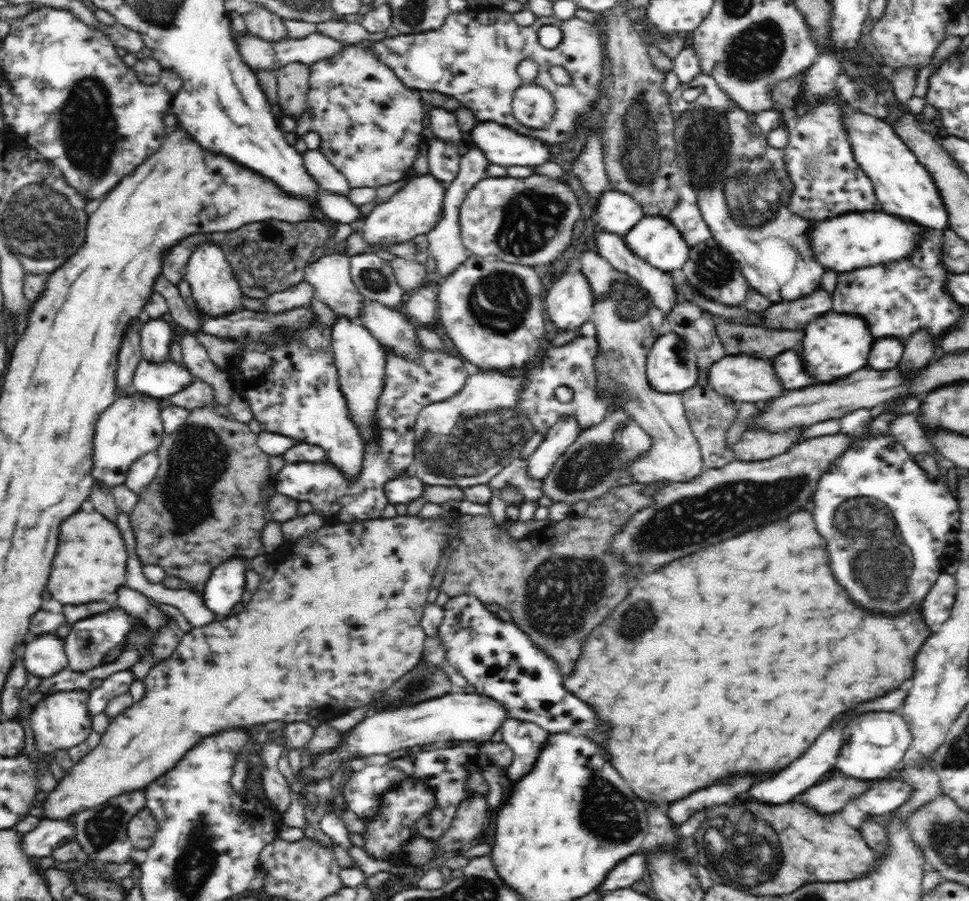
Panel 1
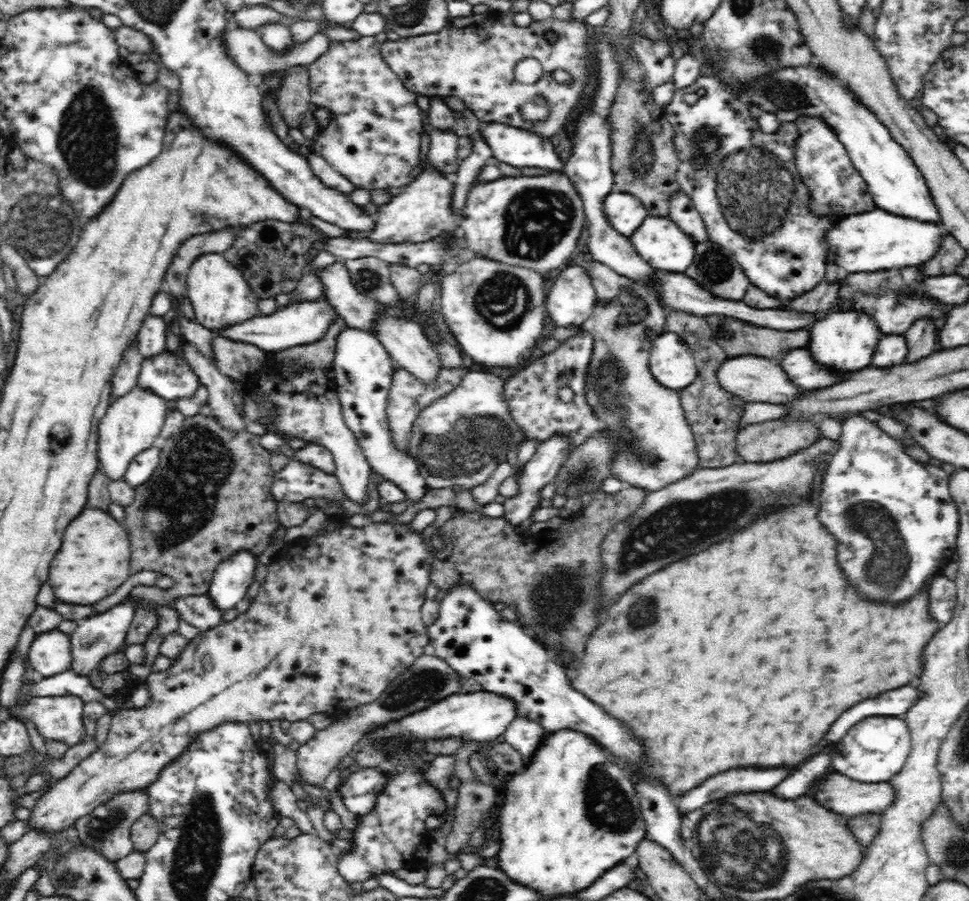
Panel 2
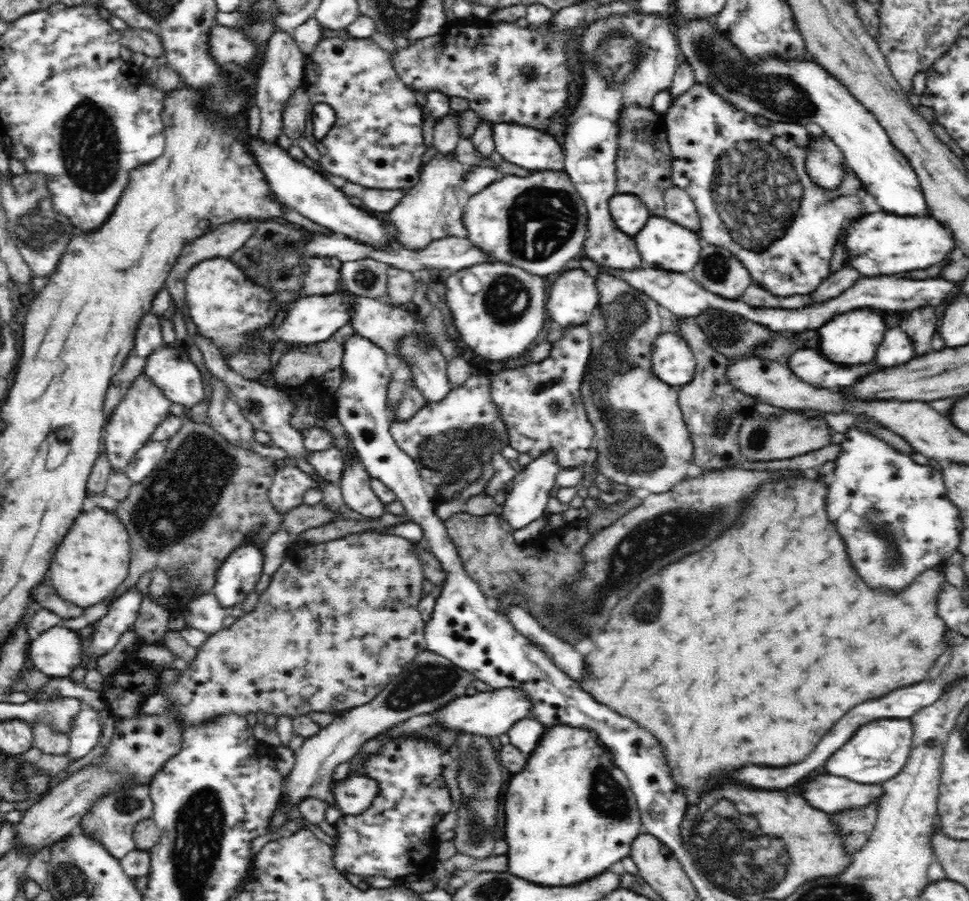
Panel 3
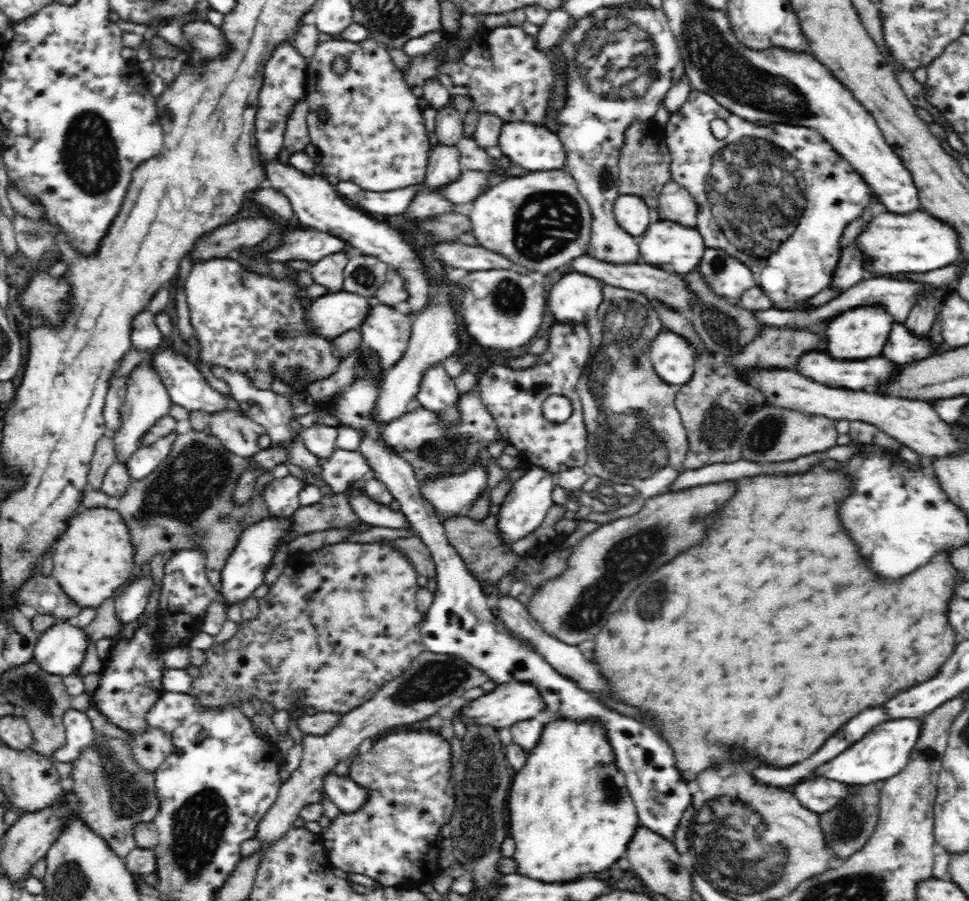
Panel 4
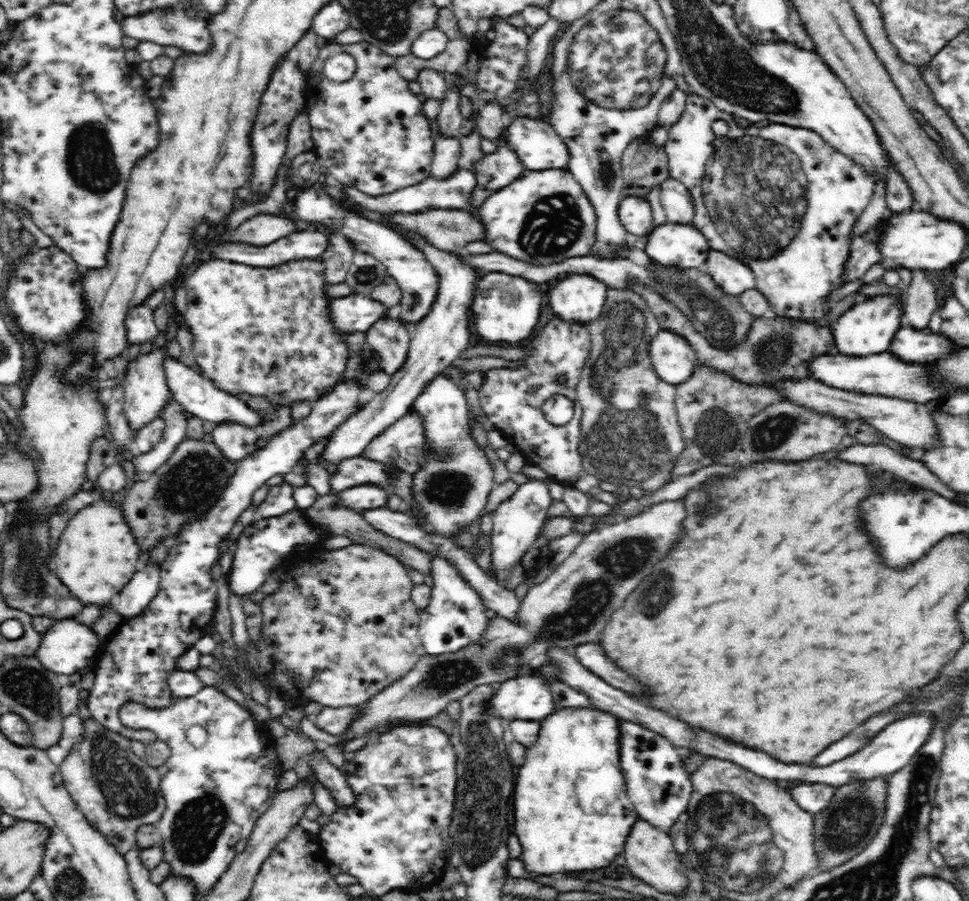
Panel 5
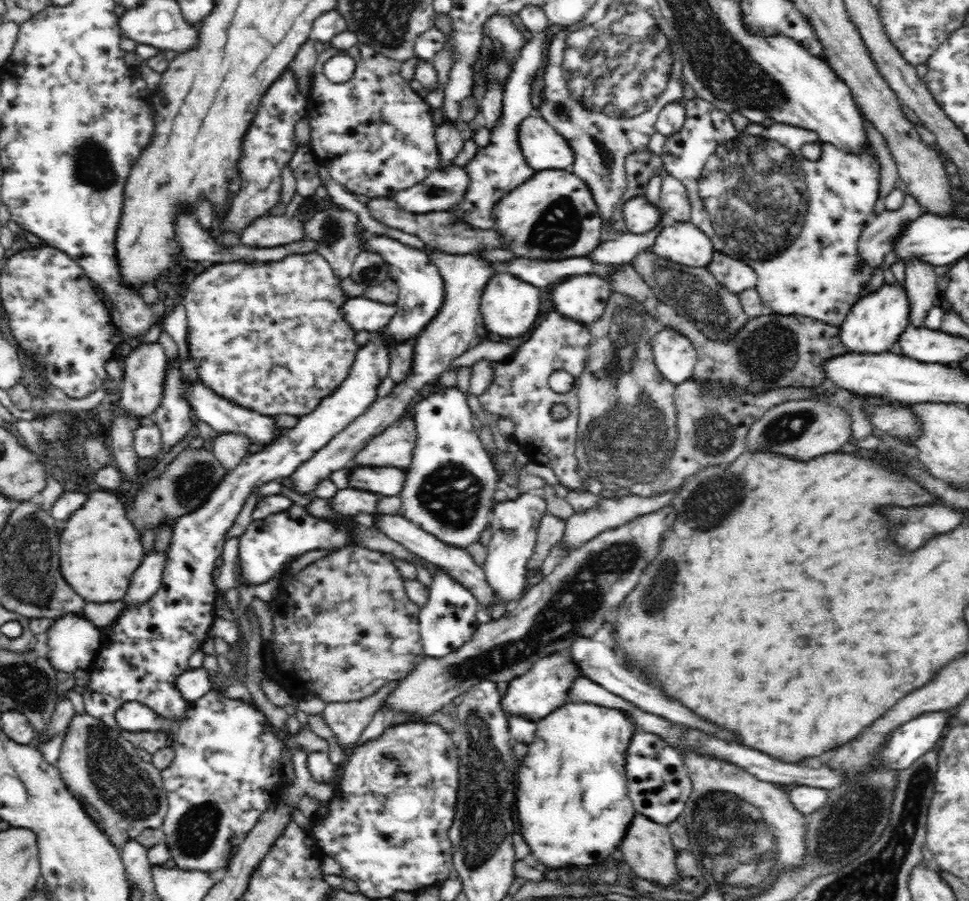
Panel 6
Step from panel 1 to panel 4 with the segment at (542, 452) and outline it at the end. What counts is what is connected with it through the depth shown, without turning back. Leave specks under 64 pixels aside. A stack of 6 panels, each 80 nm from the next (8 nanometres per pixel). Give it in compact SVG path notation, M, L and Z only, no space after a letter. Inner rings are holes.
M530 465L527 471L512 486L504 502L496 511L499 530L502 531L502 537L507 542L514 544L520 538L526 538L538 528L548 510L553 506L551 498L552 488L556 485L556 476L544 466Z

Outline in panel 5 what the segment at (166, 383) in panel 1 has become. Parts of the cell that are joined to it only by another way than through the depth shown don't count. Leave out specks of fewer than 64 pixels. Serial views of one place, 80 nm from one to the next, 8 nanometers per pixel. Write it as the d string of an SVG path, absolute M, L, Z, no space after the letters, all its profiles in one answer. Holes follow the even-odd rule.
M165 354L164 360L164 371L166 372L170 393L172 398L184 408L184 411L193 416L198 416L202 420L214 422L215 425L225 424L224 422L235 422L246 428L255 428L265 424L256 410L249 408L238 397L219 390L211 381L198 374L196 370L186 367L178 359L172 359L167 354Z

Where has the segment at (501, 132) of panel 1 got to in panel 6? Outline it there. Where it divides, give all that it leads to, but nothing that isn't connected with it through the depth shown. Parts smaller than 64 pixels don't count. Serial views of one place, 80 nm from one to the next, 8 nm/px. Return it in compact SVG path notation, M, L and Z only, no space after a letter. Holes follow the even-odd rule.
M535 114L522 120L517 128L519 148L526 156L526 165L536 171L569 170L574 163L574 151L550 124Z

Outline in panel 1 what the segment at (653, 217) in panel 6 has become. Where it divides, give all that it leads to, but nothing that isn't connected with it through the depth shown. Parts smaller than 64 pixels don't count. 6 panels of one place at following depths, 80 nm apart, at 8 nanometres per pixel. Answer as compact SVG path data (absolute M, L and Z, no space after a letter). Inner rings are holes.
M611 189L603 192L594 207L596 227L601 232L624 236L645 214L640 204L629 194Z

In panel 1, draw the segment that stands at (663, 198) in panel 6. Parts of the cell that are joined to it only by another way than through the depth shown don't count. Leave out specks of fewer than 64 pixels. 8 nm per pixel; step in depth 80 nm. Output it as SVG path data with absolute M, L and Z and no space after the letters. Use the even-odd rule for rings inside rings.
M679 199L674 209L666 217L676 226L686 243L691 246L706 242L711 232L701 215L699 206Z

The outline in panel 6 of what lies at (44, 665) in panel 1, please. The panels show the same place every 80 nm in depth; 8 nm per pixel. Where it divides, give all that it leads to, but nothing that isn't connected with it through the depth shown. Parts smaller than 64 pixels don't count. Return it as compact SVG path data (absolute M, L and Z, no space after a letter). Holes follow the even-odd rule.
M68 614L56 620L46 632L49 654L45 660L57 671L88 670L101 648L101 628L84 616Z

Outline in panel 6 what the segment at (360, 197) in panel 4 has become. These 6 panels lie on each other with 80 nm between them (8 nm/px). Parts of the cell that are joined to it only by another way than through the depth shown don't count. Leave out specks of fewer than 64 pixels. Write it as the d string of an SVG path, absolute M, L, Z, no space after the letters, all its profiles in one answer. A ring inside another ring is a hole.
M452 165L446 171L434 170L416 184L399 190L391 198L402 210L414 214L450 211L468 191L470 177L464 168Z

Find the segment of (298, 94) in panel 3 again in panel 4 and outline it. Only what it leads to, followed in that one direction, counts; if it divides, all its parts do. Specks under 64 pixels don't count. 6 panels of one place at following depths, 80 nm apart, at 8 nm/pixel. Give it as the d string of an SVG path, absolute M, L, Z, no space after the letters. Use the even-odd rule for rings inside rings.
M306 98L298 99L293 104L292 110L285 120L285 135L283 146L286 147L289 154L304 151L310 144L310 135L308 134L308 113L311 112L311 105Z

